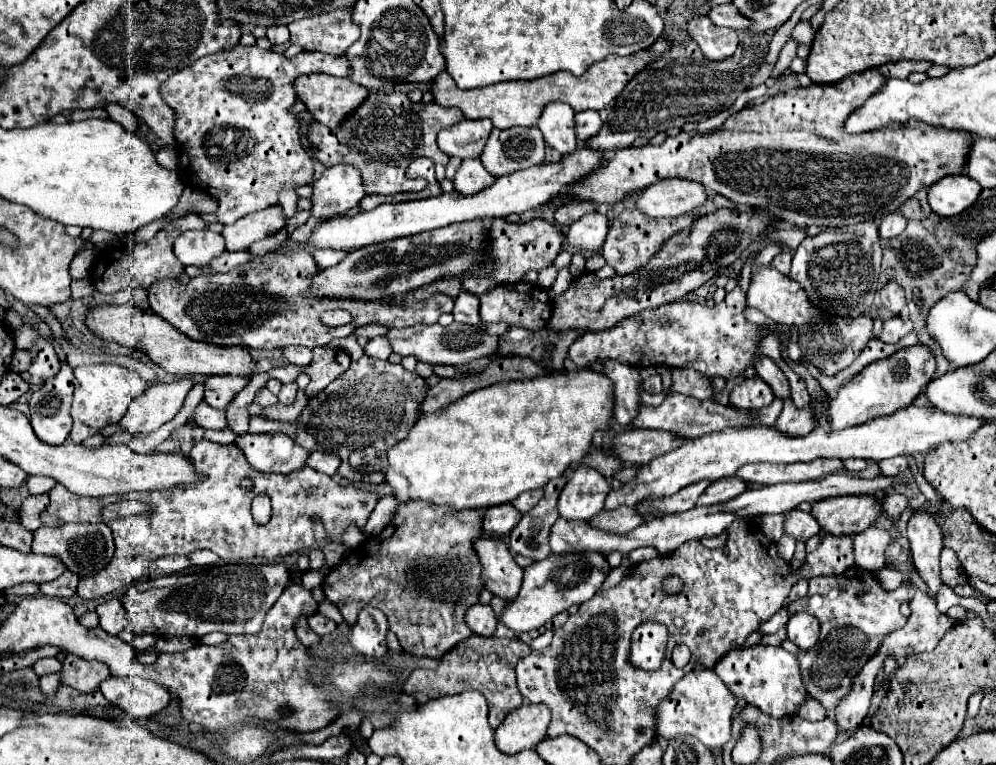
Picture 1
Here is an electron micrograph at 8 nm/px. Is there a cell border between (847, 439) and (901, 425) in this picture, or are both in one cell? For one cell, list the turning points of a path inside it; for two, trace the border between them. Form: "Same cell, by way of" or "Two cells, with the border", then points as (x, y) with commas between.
Same cell, by way of (876, 437)

